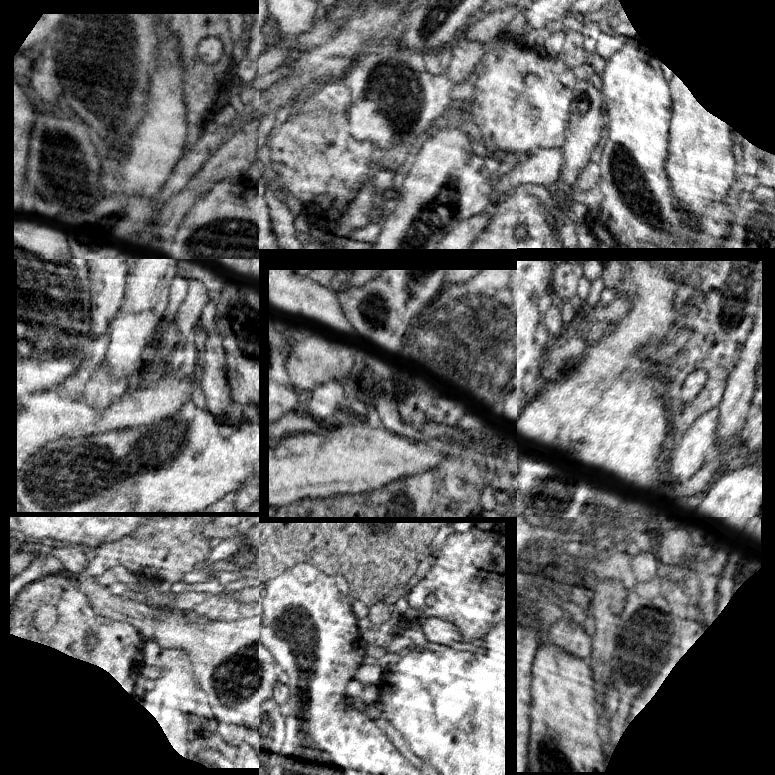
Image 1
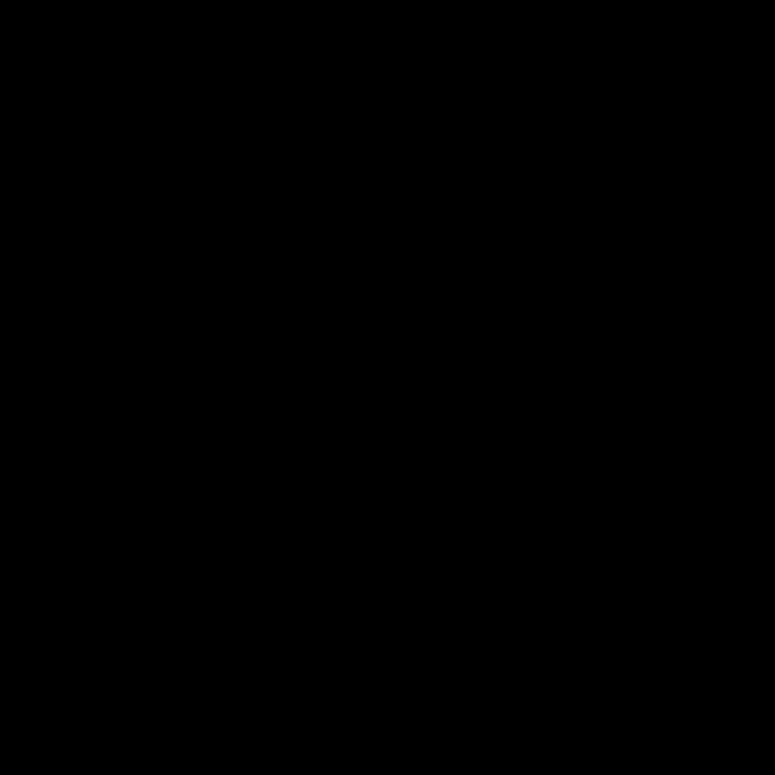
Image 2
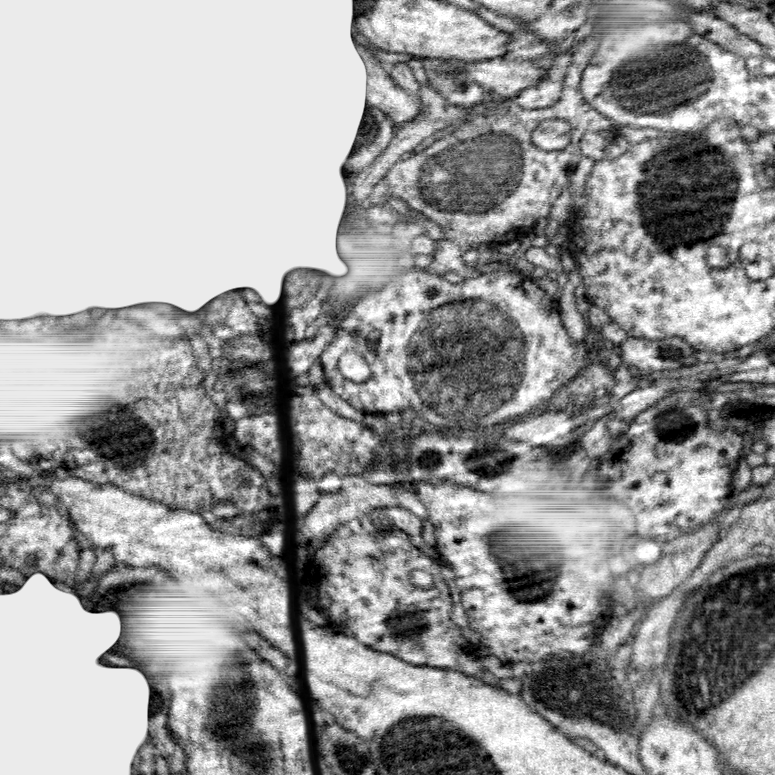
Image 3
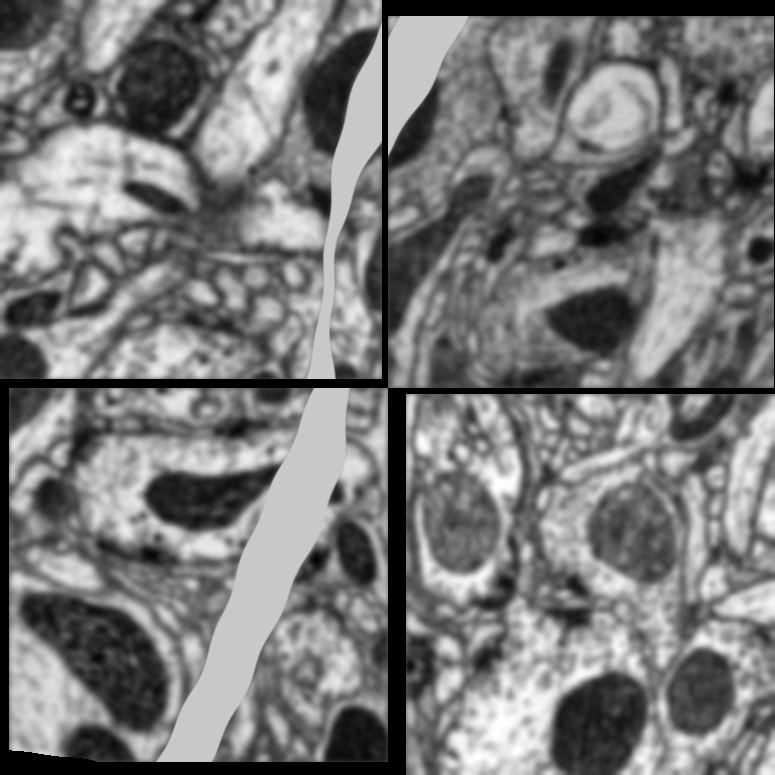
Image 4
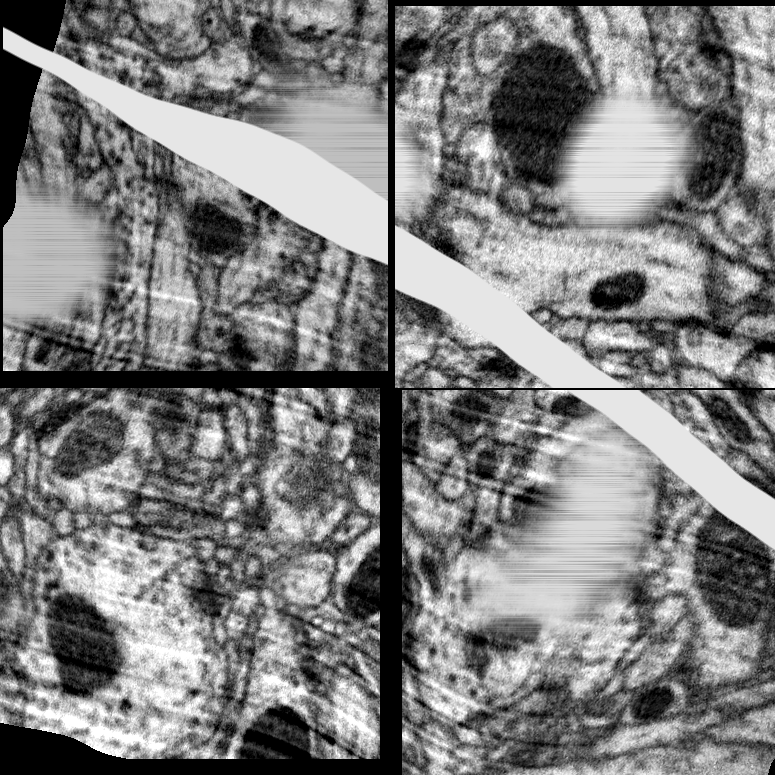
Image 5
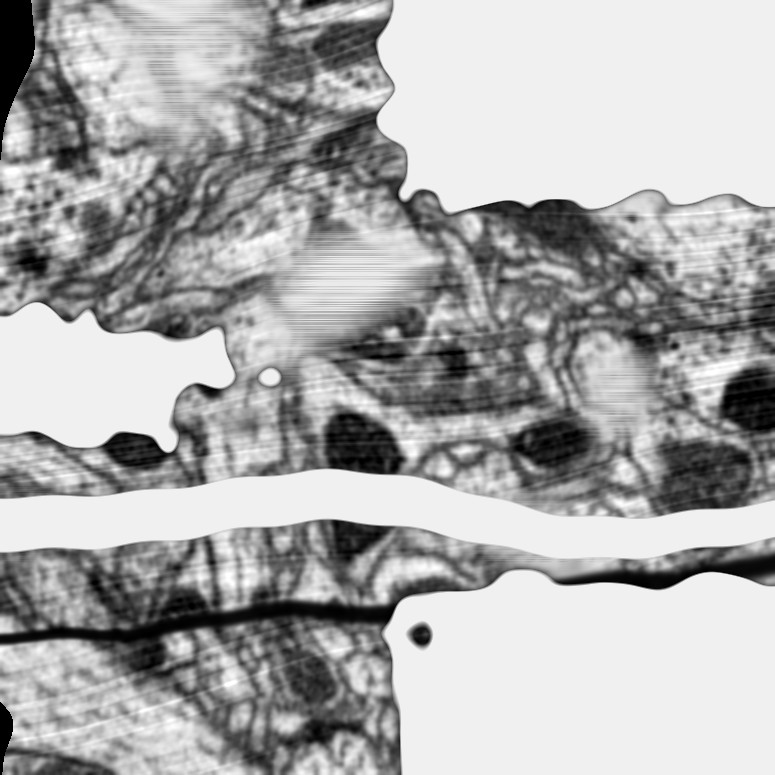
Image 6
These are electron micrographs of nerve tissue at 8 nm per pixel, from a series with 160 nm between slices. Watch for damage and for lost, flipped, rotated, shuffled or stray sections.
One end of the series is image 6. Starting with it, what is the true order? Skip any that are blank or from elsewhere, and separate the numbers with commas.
6, 5, 4, 3, 1

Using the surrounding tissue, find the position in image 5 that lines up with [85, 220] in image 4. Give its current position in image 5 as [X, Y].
[709, 330]

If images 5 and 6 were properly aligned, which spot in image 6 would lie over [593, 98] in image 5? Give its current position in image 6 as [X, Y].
[101, 460]

